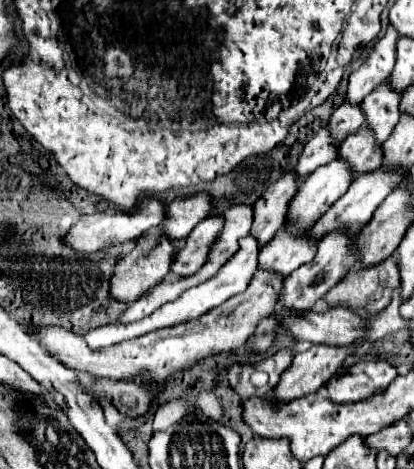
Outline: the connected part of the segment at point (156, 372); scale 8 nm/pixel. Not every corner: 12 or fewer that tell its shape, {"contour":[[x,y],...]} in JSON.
{"contour":[[285,276],[249,288],[195,320],[91,350],[61,326],[29,332],[61,364],[153,380],[241,348],[279,304]]}

